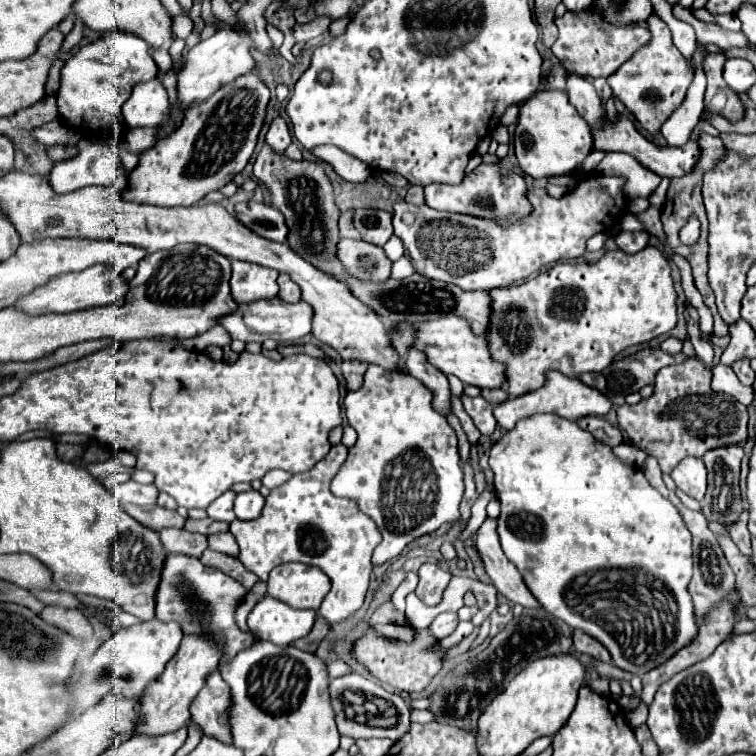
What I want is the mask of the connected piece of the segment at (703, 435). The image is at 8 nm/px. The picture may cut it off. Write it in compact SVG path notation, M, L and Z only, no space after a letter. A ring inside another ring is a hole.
M691 357L683 365L665 367L657 373L653 395L637 405L621 405L617 409L619 427L627 433L633 445L647 455L657 457L661 471L671 473L685 457L703 457L709 449L721 445L743 445L749 439L747 407L725 393L711 389L713 371L699 359ZM691 413L697 413L697 423L691 427Z

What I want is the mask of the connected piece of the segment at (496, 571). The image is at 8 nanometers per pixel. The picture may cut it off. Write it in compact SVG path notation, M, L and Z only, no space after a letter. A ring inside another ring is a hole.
M485 521L477 531L477 551L483 561L485 573L491 577L493 585L503 597L507 597L515 605L521 605L527 609L539 609L539 603L523 585L521 575L505 557L495 529L497 529L497 521Z

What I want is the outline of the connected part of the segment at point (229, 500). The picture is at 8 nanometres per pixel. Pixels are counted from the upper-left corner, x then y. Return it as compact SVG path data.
M227 491L223 493L221 497L217 497L217 501L213 501L213 505L209 505L207 509L207 515L215 521L225 521L225 523L231 523L235 519L235 513L233 513L233 499L235 499L235 493L233 491Z

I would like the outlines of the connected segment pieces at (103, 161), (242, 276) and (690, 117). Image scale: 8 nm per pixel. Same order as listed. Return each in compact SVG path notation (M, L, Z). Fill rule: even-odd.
M79 141L77 145L79 153L77 157L69 159L69 161L61 161L55 163L55 167L49 173L49 183L57 193L71 193L79 187L87 187L91 185L96 186L110 186L119 187L122 181L122 190L127 186L127 175L123 169L123 163L119 161L119 157L113 153L109 145L105 141Z
M233 261L233 277L231 277L231 293L237 303L249 303L259 299L277 297L277 271L251 265L245 261Z
M697 49L693 55L693 61L697 65L697 73L693 83L687 89L685 101L681 103L681 107L665 121L665 125L661 127L661 135L667 139L667 145L683 145L689 141L691 131L695 129L701 113L703 113L703 95L705 95L705 73L701 69L701 61L703 61L703 53Z

